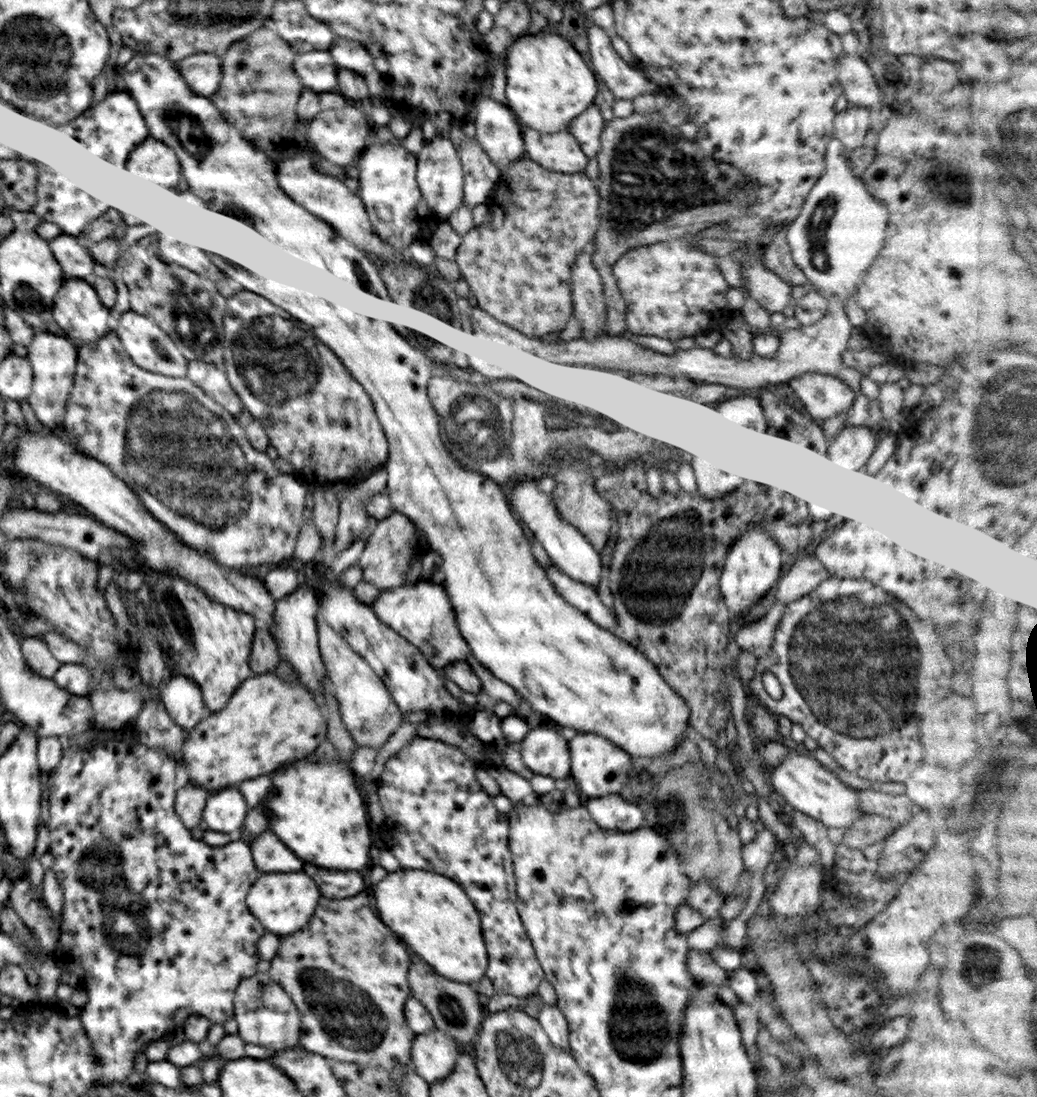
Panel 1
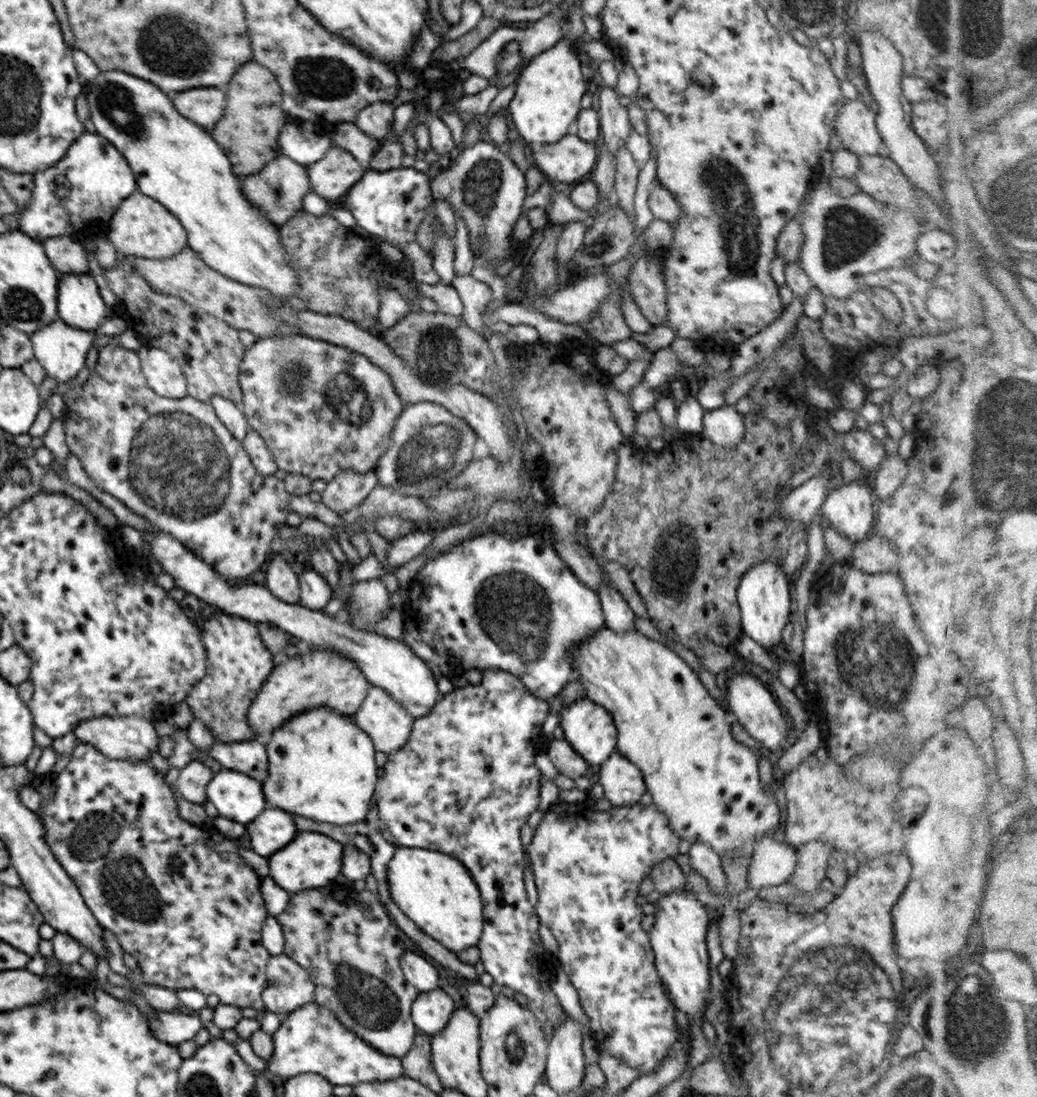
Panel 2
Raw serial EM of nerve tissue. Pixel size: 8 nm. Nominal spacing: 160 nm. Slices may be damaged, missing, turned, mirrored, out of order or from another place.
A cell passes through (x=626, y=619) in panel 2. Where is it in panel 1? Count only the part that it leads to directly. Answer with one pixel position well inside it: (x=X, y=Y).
(x=570, y=550)

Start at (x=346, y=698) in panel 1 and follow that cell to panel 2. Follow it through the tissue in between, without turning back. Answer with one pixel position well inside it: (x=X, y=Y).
(x=386, y=721)

